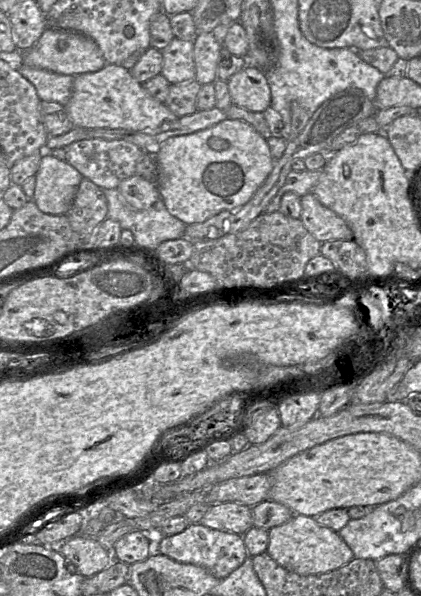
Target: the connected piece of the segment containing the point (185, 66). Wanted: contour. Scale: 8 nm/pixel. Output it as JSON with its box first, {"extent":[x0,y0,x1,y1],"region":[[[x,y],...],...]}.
{"extent":[161,37,195,84],"region":[[[174,37],[172,41],[161,50],[163,57],[161,74],[170,84],[195,80],[193,48],[193,40],[182,40]]]}

